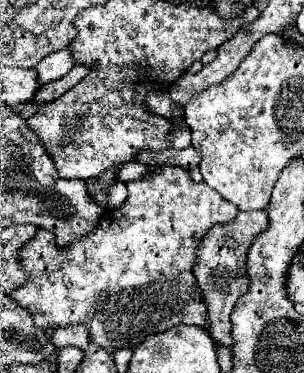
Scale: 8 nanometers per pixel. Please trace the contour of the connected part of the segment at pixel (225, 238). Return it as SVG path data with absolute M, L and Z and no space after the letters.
M239 212L231 222L225 224L215 224L203 242L199 242L197 248L197 264L193 268L193 274L199 282L199 288L205 296L207 308L209 308L209 336L215 342L221 342L231 348L231 324L229 316L243 292L247 292L247 274L245 274L245 260L247 260L247 250L253 244L255 236L267 228L267 212Z

